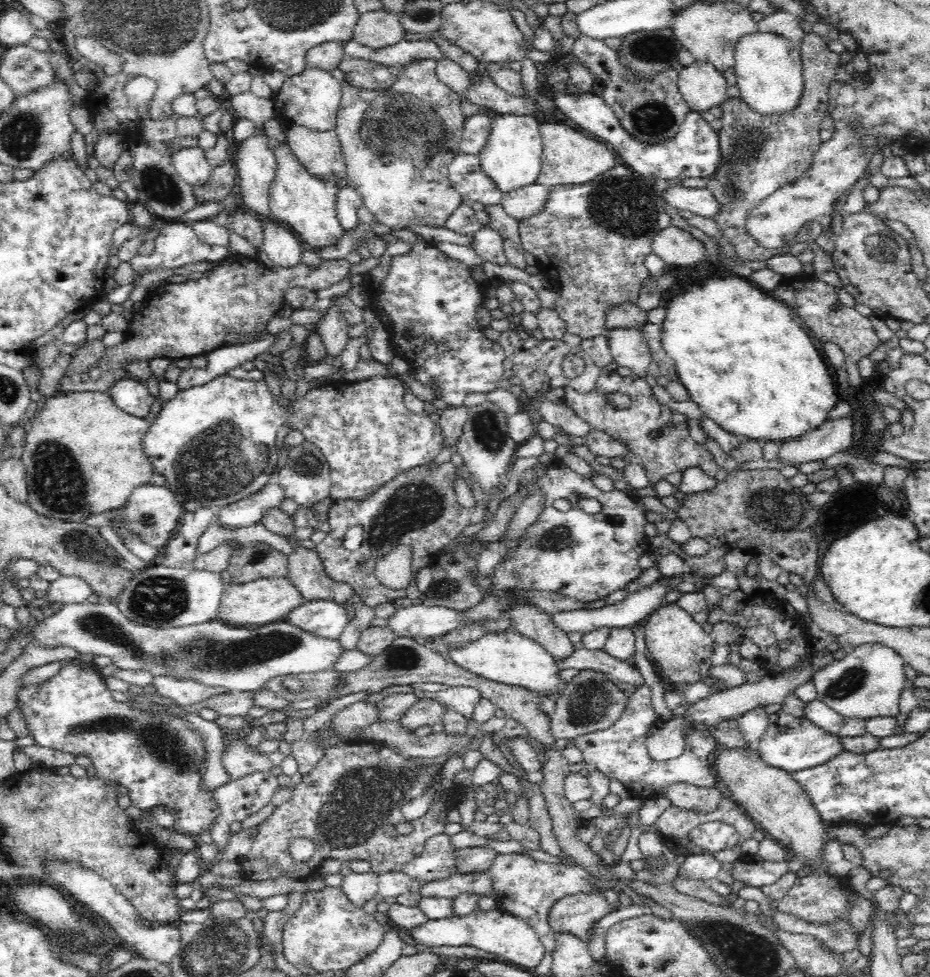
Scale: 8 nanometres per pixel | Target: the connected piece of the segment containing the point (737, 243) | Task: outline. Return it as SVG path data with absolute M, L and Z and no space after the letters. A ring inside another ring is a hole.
M805 33L799 46L803 64L804 90L797 108L784 114L784 116L759 116L758 112L750 108L750 105L739 98L726 98L719 106L722 107L722 128L718 131L722 153L724 153L724 166L720 172L714 176L712 181L708 181L707 189L719 200L720 206L715 216L718 229L722 231L722 236L730 242L738 257L748 261L768 261L772 256L781 255L784 250L766 250L754 242L753 238L746 234L746 222L751 210L754 210L760 202L764 201L770 194L776 192L781 186L789 185L798 177L802 176L810 168L813 156L819 146L823 143L820 139L820 122L824 116L829 114L829 95L832 81L836 81L836 68L843 66L843 55L831 52L828 48L828 39L820 37L815 33Z

